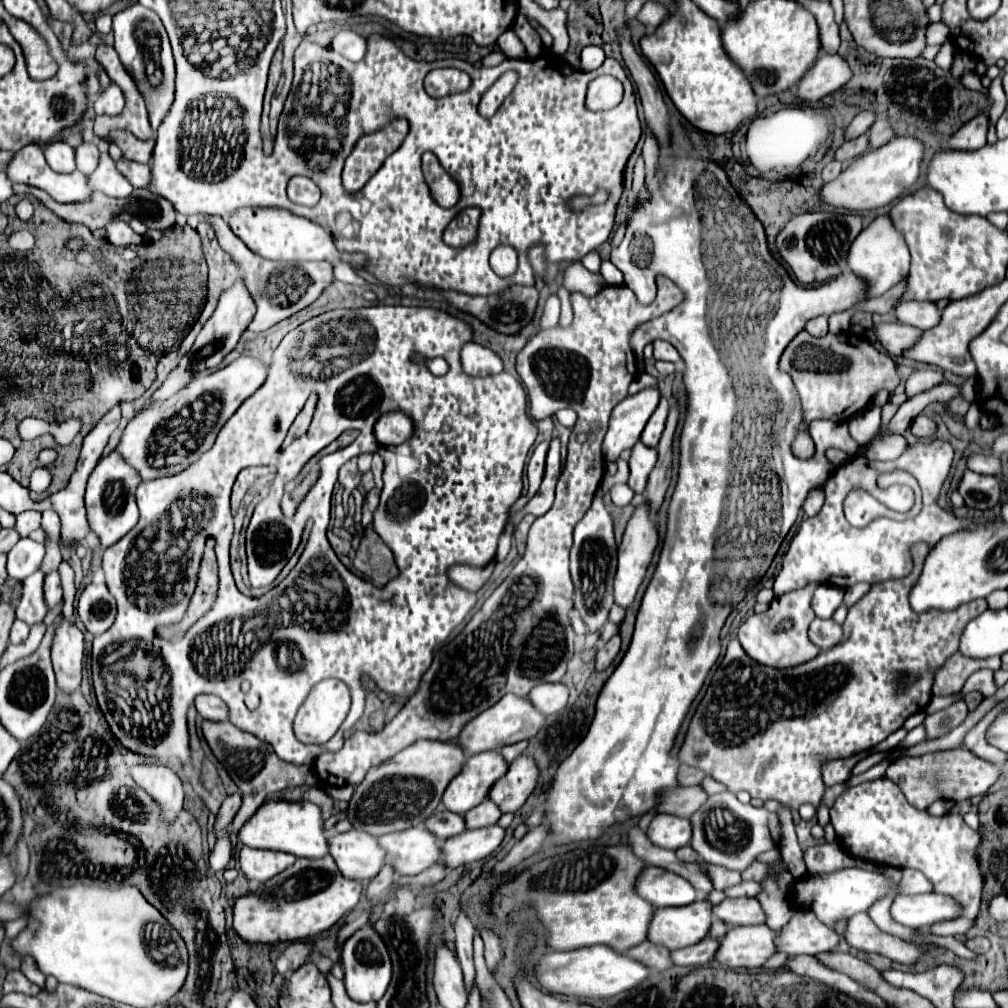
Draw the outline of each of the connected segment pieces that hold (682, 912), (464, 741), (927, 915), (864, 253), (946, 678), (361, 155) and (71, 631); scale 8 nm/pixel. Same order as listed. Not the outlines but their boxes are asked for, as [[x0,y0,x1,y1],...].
[[647,901,711,949],[455,693,545,757],[891,893,959,927],[847,215,909,297],[933,651,1001,695],[343,119,409,193],[51,621,83,695]]

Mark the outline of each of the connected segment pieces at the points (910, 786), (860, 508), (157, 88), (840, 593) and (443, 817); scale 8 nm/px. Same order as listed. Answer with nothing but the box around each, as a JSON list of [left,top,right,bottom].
[[885,747,1001,809],[843,489,921,527],[113,3,175,131],[811,583,844,619],[425,811,465,839]]

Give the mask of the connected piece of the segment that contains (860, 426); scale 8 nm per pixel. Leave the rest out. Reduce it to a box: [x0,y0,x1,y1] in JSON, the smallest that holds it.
[849,405,881,441]

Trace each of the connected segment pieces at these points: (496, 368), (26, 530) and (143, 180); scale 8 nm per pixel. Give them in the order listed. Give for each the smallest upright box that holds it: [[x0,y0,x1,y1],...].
[[461,343,503,377],[17,511,41,537],[117,157,151,187]]

